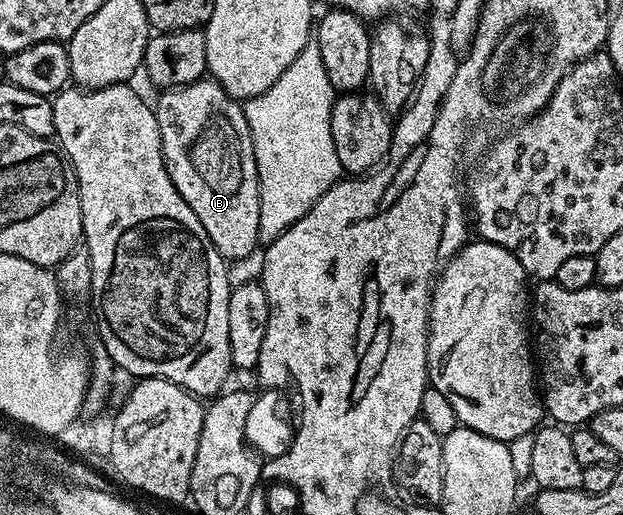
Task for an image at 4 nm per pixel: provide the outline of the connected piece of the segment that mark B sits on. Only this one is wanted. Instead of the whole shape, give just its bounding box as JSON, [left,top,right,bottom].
[153,78,261,262]

